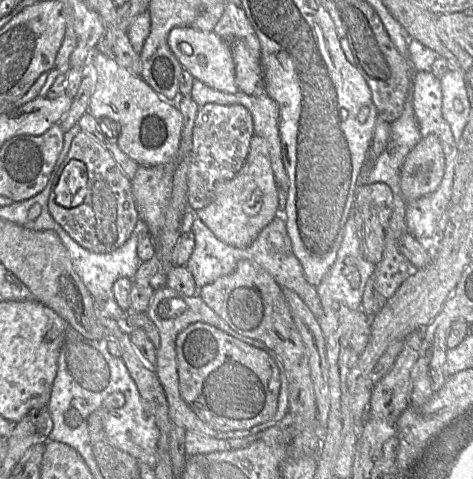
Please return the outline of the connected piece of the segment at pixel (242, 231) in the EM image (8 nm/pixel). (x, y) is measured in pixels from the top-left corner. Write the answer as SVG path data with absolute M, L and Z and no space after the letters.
M254 135L243 167L234 178L216 182L211 202L197 210L196 215L219 240L234 247L245 248L284 209L285 200L285 190L278 187L275 180L266 141Z

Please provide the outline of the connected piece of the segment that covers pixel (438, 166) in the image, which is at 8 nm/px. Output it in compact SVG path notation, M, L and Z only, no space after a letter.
M430 134L411 150L400 170L400 187L406 203L431 194L445 173L445 157L440 140Z

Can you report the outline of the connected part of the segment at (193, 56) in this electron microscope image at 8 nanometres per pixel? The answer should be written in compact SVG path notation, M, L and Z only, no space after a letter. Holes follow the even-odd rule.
M180 25L174 27L169 33L170 45L175 53L175 56L181 63L182 67L192 74L194 79L199 79L206 85L223 92L236 93L239 91L235 82L235 65L232 57L230 43L217 35L214 31L201 31L191 25ZM204 54L207 58L205 64L200 64L198 56Z

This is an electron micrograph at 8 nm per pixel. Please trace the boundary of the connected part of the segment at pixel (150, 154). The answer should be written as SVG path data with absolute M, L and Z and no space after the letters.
M93 51L90 62L97 72L97 82L90 97L88 111L96 119L107 119L115 130L119 148L138 165L156 166L174 159L183 129L183 115L163 98L146 78L120 65L111 53Z

